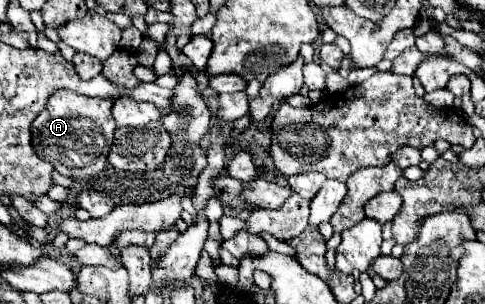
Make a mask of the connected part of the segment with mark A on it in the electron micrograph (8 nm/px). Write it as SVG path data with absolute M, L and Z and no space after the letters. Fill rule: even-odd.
M56 91L48 99L44 111L32 123L32 143L36 153L50 161L62 175L74 179L90 179L106 167L106 155L112 145L114 127L116 123L112 121L110 101L82 97L70 91Z

